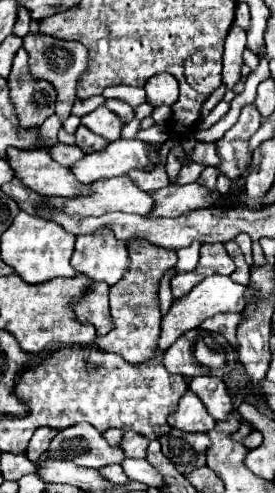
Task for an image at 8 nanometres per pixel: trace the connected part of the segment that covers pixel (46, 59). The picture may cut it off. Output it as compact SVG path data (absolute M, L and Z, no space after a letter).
M29 33L23 37L23 47L29 51L29 67L31 67L33 77L47 79L55 85L57 89L57 111L55 113L61 121L65 121L71 115L71 109L75 103L75 89L77 89L79 77L87 71L89 53L85 45L77 41L61 41L51 35L43 35L43 33Z

